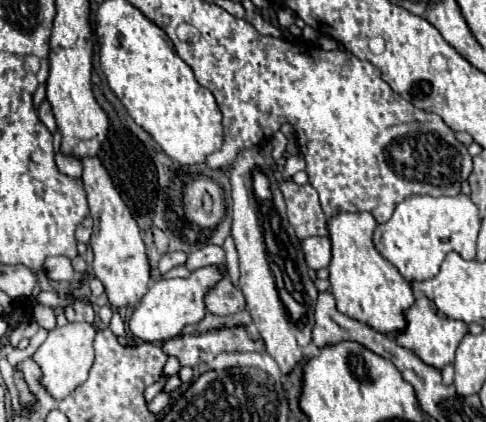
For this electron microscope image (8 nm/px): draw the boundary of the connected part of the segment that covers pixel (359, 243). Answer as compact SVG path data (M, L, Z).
M341 212L329 220L329 234L333 244L329 282L339 312L371 326L389 338L397 338L407 328L405 312L413 306L415 296L409 282L397 272L397 268L375 250L371 240L375 226L377 222L369 212Z

